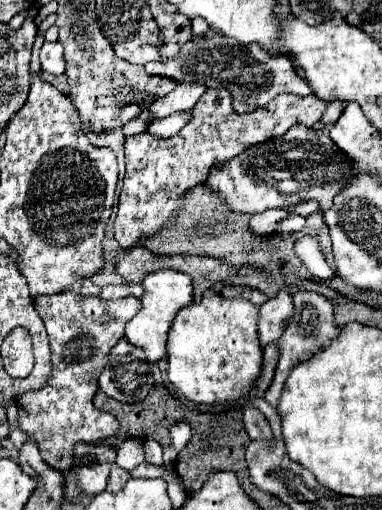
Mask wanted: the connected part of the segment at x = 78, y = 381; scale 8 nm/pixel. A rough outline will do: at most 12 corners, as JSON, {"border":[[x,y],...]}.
{"border":[[135,296],[35,298],[53,372],[17,396],[21,430],[51,468],[117,432],[97,376]]}

